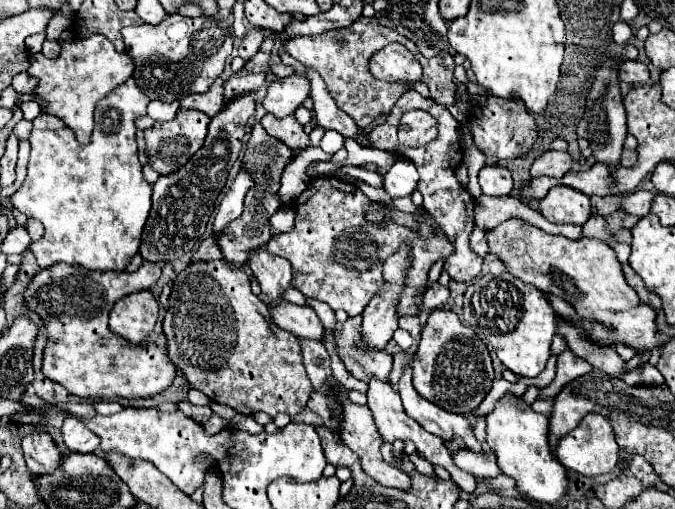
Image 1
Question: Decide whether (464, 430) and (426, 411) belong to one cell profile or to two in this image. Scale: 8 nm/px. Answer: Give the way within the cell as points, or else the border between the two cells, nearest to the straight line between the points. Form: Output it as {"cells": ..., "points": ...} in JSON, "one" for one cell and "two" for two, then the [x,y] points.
{"cells":"one","points":[[446,420]]}

